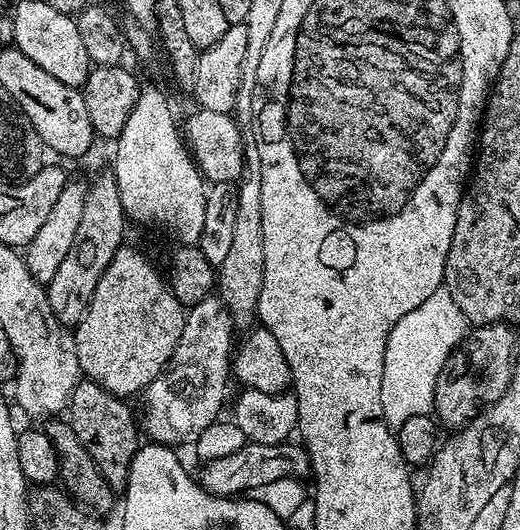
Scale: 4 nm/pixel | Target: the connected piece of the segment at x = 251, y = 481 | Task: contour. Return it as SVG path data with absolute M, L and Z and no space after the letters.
M246 442L234 453L213 457L201 474L198 474L198 481L203 489L214 496L233 497L256 491L277 480L289 477L300 480L303 479L302 476L308 476L310 473L310 456L299 443L272 445Z

